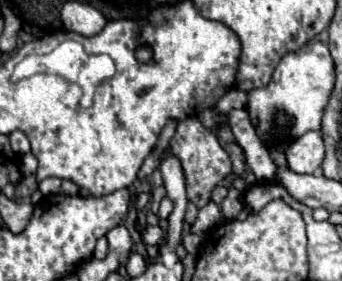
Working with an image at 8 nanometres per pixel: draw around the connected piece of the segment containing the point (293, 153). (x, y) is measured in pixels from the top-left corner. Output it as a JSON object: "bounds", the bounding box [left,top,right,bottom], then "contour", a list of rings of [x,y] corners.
{"bounds":[286,132,324,174],"contour":[[[308,132],[286,150],[288,166],[298,174],[312,174],[324,160],[324,140],[320,132]]]}

